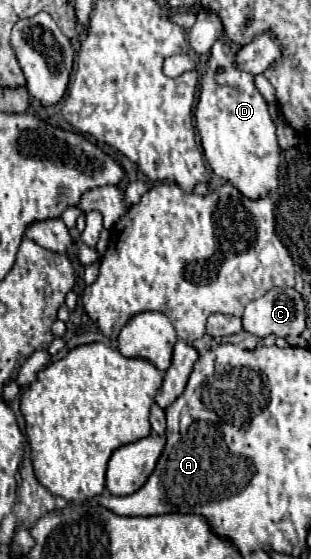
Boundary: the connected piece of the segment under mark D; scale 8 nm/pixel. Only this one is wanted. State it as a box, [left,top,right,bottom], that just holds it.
[196,41,282,199]

